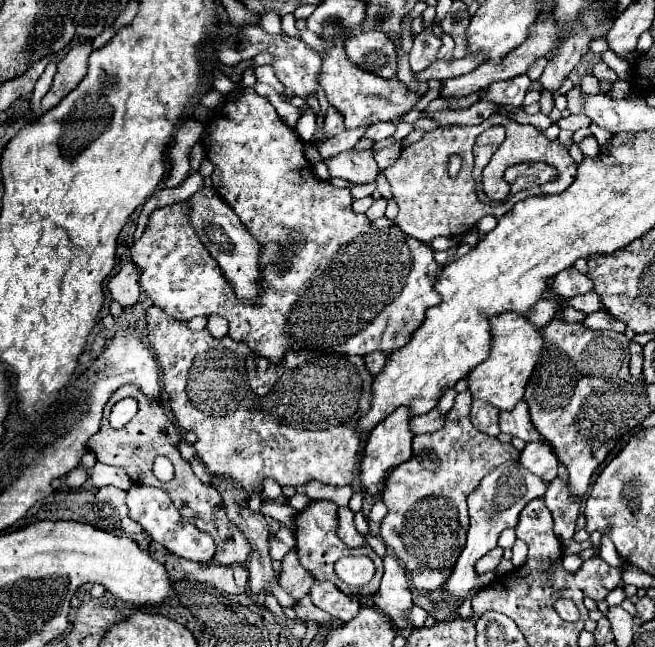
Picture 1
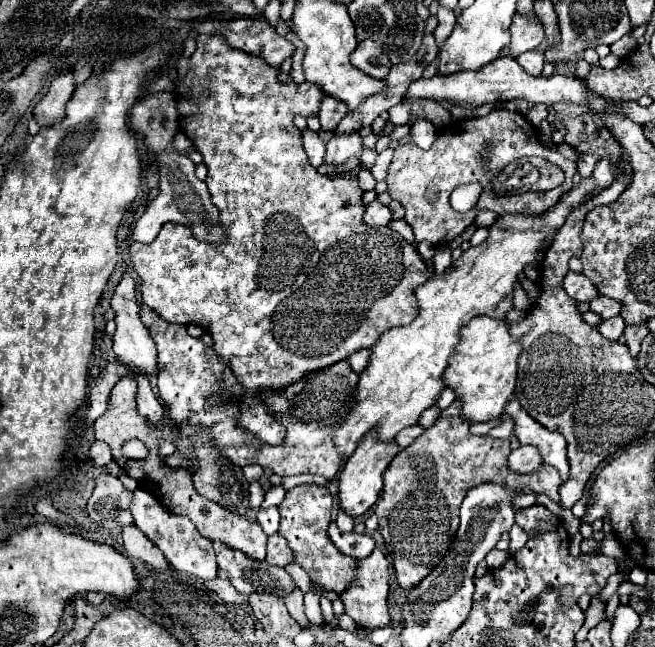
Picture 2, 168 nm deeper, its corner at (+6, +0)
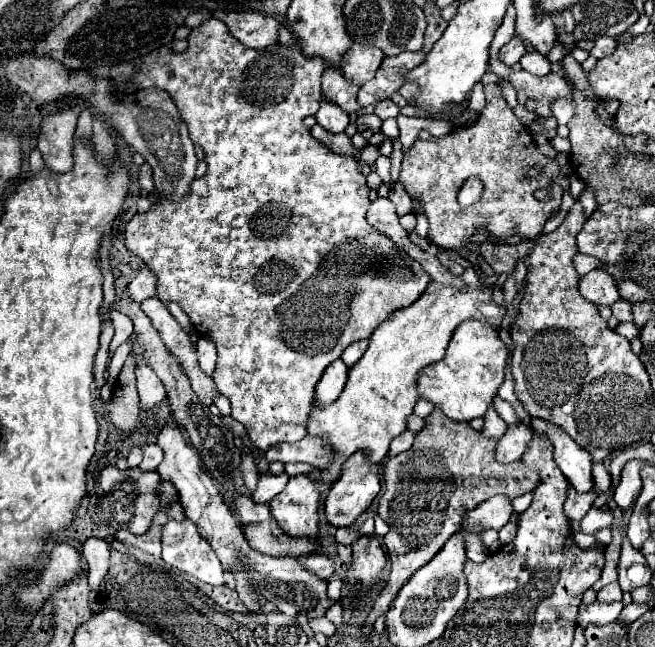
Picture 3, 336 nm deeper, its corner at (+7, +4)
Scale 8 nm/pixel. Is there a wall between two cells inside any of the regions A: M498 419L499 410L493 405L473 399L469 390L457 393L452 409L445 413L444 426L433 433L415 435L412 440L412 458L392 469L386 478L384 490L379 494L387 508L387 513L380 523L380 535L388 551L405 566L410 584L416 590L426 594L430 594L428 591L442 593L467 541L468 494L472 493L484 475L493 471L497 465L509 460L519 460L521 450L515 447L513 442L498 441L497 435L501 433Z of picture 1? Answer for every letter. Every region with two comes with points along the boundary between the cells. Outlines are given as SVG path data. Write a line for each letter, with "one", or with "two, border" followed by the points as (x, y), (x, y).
A: two, border (473, 399), (469, 411), (470, 421), (480, 430), (496, 437)

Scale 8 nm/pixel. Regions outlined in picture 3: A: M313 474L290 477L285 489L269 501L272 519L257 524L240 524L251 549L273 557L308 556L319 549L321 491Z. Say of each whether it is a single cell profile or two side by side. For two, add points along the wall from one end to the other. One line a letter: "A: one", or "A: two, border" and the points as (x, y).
A: two, border (272, 518), (281, 529), (291, 536), (305, 536), (311, 541), (318, 543)

